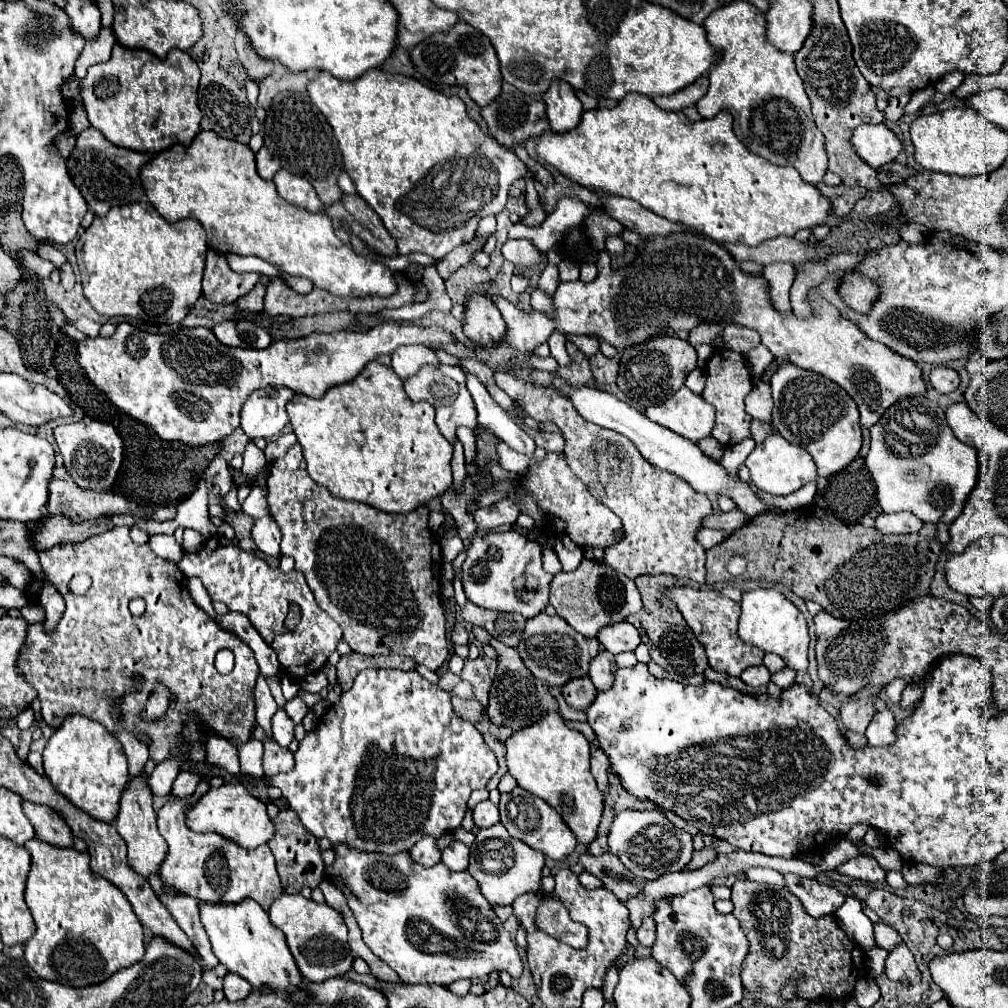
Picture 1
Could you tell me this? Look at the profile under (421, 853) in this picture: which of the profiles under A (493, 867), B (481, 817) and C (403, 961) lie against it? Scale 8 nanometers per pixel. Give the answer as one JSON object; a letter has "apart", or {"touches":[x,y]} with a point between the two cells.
{"A":"apart","B":"apart","C":{"touches":[418,862]}}

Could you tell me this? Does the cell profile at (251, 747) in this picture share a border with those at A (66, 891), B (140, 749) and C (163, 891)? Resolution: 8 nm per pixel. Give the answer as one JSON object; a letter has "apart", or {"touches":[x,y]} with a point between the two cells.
{"A":"apart","B":"apart","C":"apart"}

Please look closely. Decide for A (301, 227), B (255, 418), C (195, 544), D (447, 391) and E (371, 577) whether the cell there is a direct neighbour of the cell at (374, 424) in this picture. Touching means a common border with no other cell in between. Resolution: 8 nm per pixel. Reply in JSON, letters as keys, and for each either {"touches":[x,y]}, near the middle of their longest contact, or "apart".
{"A":"apart","B":{"touches":[286,406]},"C":"apart","D":{"touches":[415,401]},"E":{"touches":[346,498]}}

